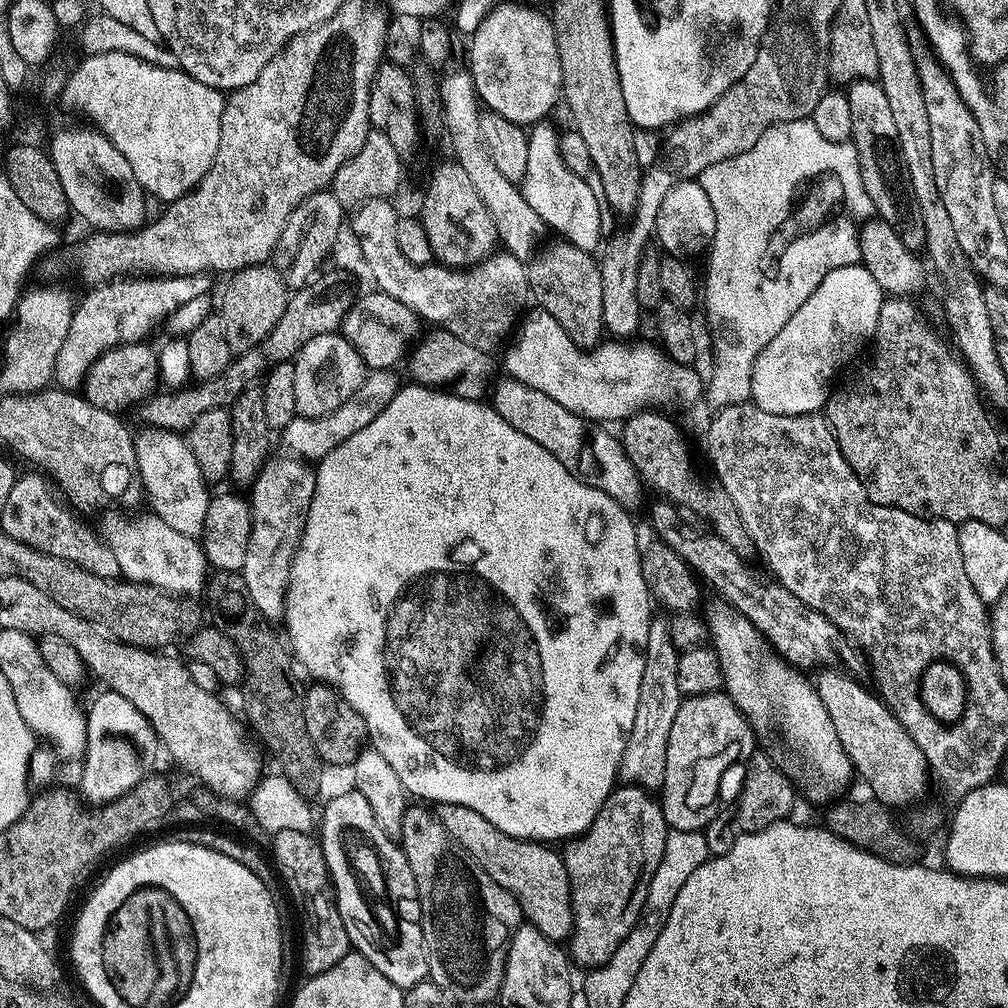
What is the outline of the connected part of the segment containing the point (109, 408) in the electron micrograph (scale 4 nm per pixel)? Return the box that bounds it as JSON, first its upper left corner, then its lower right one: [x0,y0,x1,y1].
[82,342,160,413]

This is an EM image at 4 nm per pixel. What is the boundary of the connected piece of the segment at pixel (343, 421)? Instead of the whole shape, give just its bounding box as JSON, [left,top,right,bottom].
[290,370,400,462]

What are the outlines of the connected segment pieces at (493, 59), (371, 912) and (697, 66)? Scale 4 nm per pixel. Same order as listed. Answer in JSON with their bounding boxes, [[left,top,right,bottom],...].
[[470,3,566,126],[318,790,428,990],[617,23,730,130]]

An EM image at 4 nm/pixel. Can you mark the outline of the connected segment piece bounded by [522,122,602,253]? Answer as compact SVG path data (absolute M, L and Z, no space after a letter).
M540 122L531 129L526 154L527 175L522 181L522 191L526 202L544 221L549 229L554 228L567 243L574 244L583 252L595 253L602 239L600 200L587 183L585 177L576 175L567 168L560 158L558 132Z

